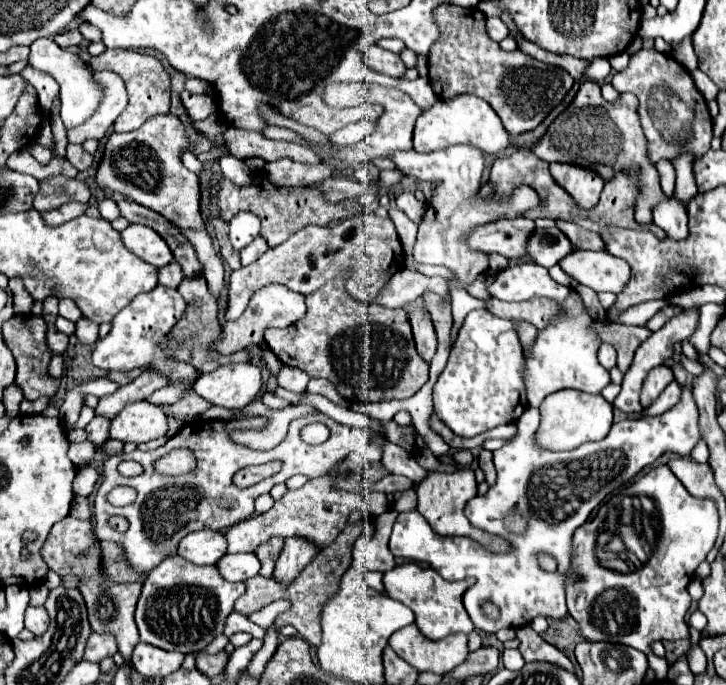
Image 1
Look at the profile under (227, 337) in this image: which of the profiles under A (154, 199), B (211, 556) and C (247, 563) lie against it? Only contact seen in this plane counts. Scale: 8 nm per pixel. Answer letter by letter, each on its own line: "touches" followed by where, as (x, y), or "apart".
A: apart
B: apart
C: apart

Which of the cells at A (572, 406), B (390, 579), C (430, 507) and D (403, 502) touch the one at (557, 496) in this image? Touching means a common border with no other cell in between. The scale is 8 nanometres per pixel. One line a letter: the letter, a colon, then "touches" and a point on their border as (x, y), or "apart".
A: touches (563, 450)
B: touches (455, 580)
C: touches (467, 535)
D: touches (407, 511)

